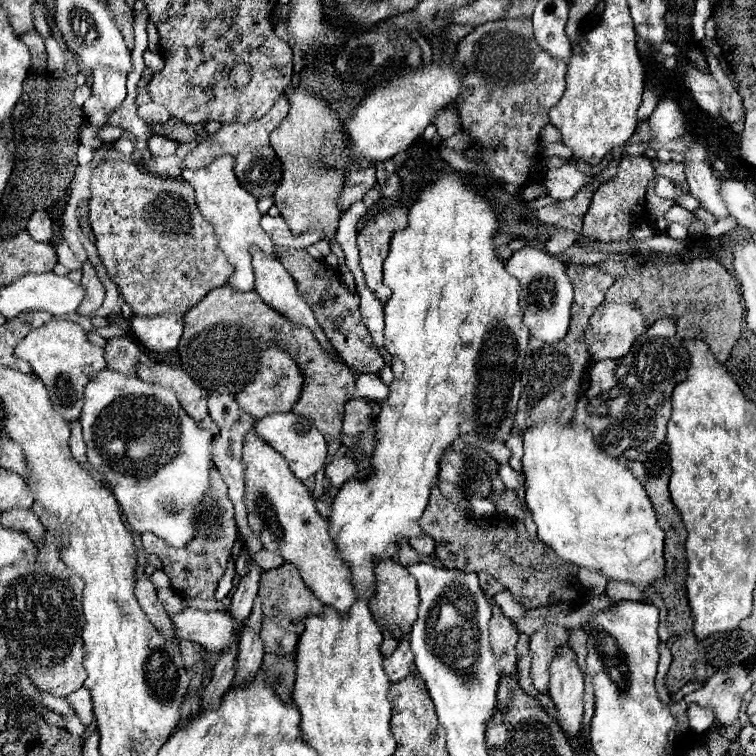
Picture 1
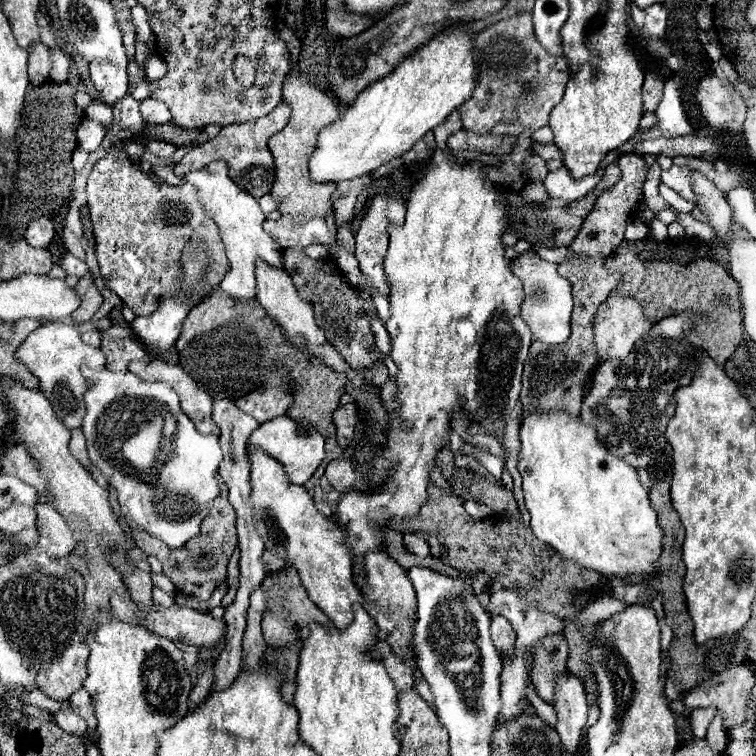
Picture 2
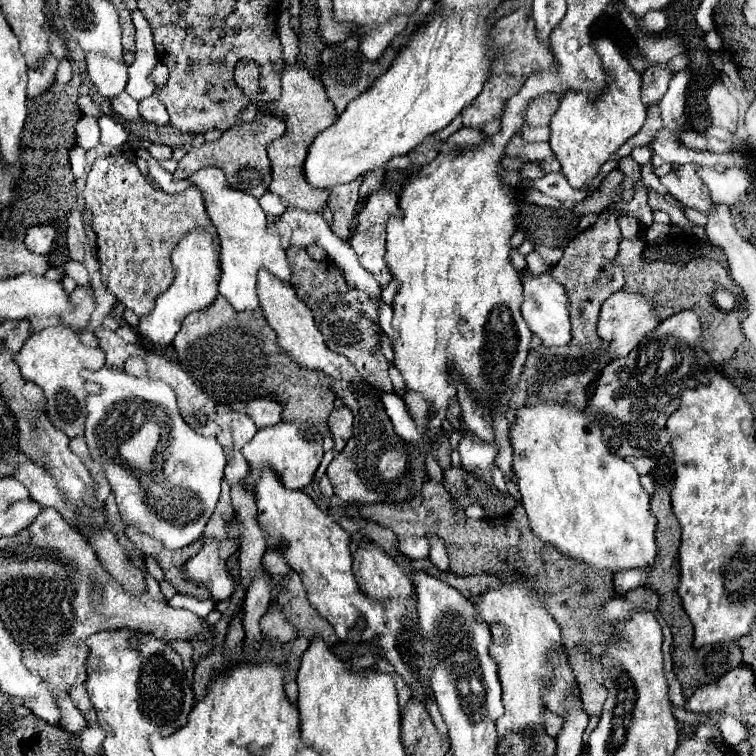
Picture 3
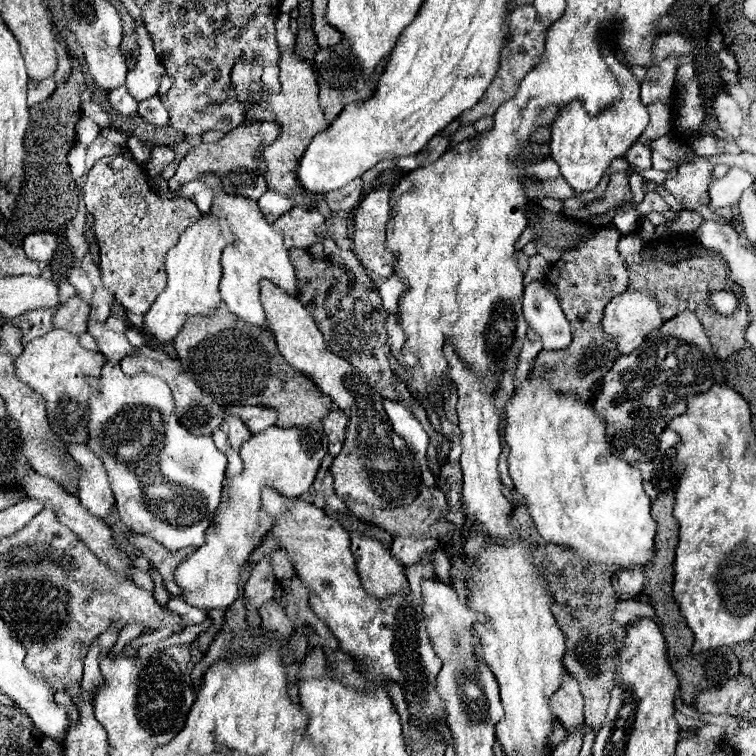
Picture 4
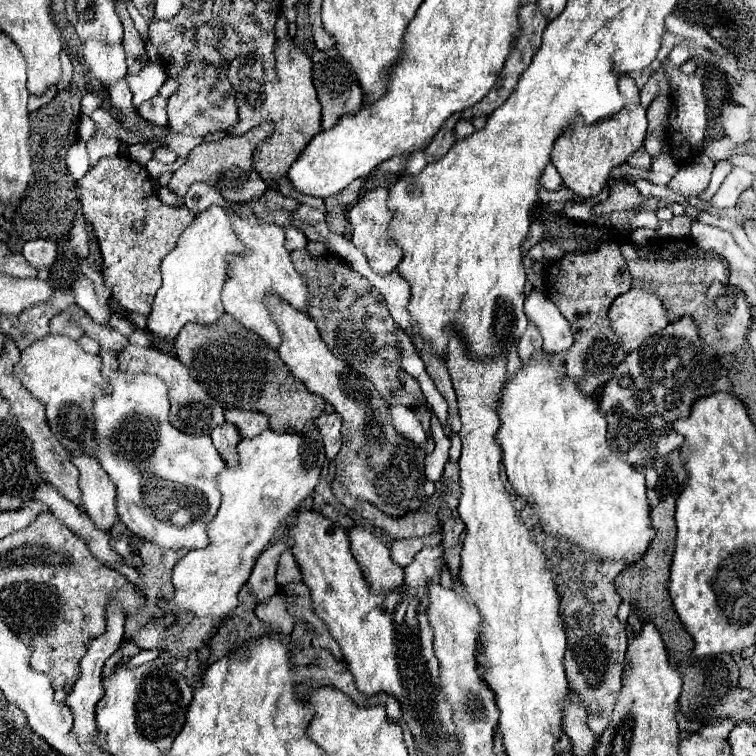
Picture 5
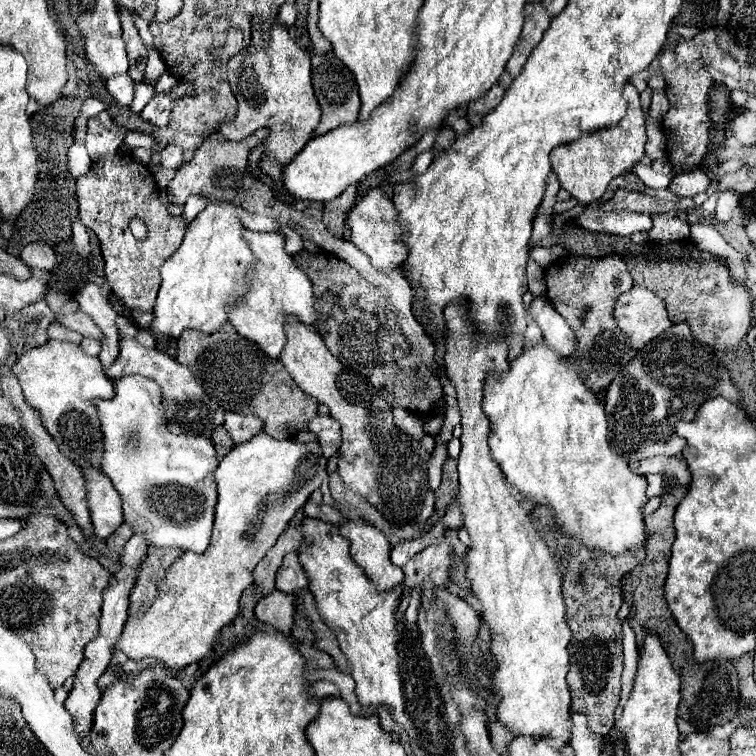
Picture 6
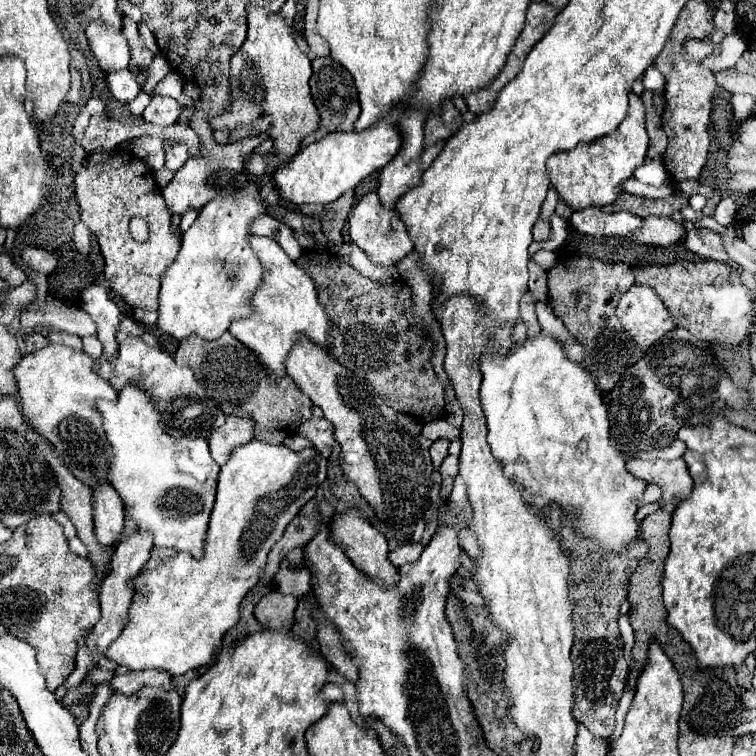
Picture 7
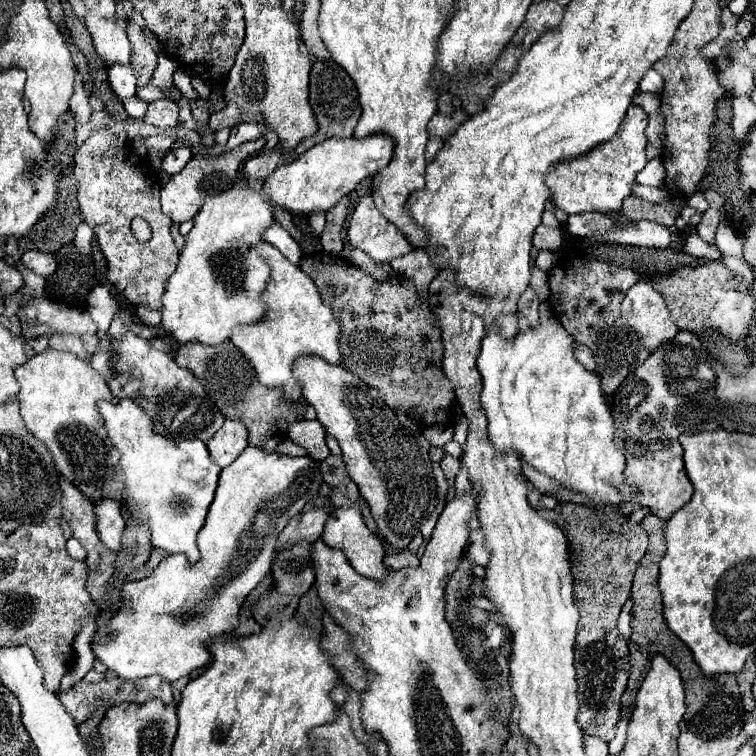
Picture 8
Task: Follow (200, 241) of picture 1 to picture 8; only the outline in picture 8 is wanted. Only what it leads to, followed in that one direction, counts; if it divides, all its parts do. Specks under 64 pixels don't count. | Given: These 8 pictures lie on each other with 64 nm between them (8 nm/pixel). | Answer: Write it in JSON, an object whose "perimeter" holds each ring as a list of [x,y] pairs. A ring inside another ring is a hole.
{"perimeter":[[[98,130],[96,134],[92,134],[76,150],[74,160],[76,160],[74,178],[78,180],[78,204],[80,204],[84,222],[94,230],[100,250],[108,262],[106,278],[128,298],[130,304],[142,306],[148,310],[160,310],[164,282],[172,276],[176,268],[178,248],[174,244],[174,238],[170,236],[172,220],[160,208],[160,188],[156,184],[156,170],[144,158],[140,158],[126,142],[118,142],[116,136],[110,134],[108,130]],[[136,216],[144,218],[152,226],[152,238],[148,242],[138,242],[130,232],[130,222]]]}

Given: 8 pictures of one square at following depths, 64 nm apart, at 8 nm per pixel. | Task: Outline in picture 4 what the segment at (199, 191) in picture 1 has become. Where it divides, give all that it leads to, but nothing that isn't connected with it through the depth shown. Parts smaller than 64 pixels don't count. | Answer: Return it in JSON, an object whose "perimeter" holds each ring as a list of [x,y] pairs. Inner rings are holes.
{"perimeter":[[[204,174],[198,180],[204,182],[214,192],[210,214],[216,218],[224,216],[228,222],[228,230],[234,236],[234,242],[228,244],[226,250],[222,252],[222,280],[220,280],[222,300],[228,304],[230,312],[234,312],[242,320],[268,328],[266,316],[264,316],[264,310],[260,304],[260,294],[258,294],[260,280],[268,278],[268,280],[276,282],[280,288],[284,288],[286,292],[290,292],[292,296],[298,296],[294,268],[290,264],[288,250],[282,246],[282,236],[278,232],[274,232],[272,226],[266,222],[256,200],[246,198],[246,196],[226,194],[222,188],[222,180],[216,174]]]}

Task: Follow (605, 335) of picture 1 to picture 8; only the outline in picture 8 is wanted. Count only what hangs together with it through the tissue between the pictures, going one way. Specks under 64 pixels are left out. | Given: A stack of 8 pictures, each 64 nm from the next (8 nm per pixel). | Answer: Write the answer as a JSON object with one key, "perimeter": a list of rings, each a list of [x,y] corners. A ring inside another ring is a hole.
{"perimeter":[[[634,284],[620,306],[620,318],[630,326],[642,340],[646,348],[658,348],[658,344],[672,340],[678,328],[670,320],[664,298],[648,284]]]}

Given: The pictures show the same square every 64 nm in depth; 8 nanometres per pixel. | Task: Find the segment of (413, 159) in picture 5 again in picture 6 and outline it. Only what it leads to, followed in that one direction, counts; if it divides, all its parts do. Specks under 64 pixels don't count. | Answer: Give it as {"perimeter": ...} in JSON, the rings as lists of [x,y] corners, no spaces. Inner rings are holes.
{"perimeter":[[[424,152],[415,157],[412,164],[412,171],[417,175],[424,173],[434,159],[432,152]]]}

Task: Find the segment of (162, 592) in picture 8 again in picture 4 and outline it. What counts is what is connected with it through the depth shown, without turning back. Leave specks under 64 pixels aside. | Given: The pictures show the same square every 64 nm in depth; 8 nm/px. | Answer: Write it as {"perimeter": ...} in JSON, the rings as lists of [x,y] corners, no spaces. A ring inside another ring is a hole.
{"perimeter":[[[272,426],[244,442],[240,456],[244,460],[244,472],[224,480],[228,500],[212,520],[214,530],[206,532],[206,544],[188,556],[176,570],[176,582],[184,588],[182,596],[190,604],[206,610],[228,608],[238,598],[238,580],[248,564],[248,556],[266,538],[272,526],[272,516],[260,508],[262,486],[272,486],[284,496],[302,496],[312,486],[320,462],[326,456],[326,448],[316,430]]]}

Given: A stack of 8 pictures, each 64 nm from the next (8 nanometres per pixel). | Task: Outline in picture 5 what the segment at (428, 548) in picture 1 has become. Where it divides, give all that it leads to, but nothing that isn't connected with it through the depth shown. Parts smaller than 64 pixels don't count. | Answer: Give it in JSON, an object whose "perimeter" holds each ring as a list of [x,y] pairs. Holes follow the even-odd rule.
{"perimeter":[[[426,536],[426,538],[414,538],[414,540],[394,540],[392,542],[392,560],[398,566],[408,566],[416,552],[420,552],[426,546],[438,546],[440,544],[440,536]]]}

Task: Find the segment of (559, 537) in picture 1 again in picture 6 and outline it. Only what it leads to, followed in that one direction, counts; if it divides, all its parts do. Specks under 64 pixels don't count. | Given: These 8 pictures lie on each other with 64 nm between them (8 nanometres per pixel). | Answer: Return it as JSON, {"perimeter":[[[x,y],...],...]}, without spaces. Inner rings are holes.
{"perimeter":[[[538,344],[518,354],[512,366],[502,376],[490,378],[484,388],[484,412],[490,414],[492,432],[490,448],[494,460],[500,462],[506,480],[526,496],[552,510],[554,522],[566,536],[580,540],[586,548],[620,556],[632,548],[644,546],[648,532],[644,528],[642,508],[646,504],[646,478],[634,474],[628,462],[610,450],[608,422],[602,402],[590,392],[582,378],[562,364],[560,354],[546,344]]]}

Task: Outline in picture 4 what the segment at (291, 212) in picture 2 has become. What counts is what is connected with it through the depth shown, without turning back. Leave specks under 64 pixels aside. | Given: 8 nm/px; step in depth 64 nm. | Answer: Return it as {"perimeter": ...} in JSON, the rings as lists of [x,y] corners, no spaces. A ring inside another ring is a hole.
{"perimeter":[[[282,52],[280,56],[280,84],[282,90],[278,94],[268,92],[262,82],[260,82],[260,66],[236,66],[232,68],[232,84],[238,92],[238,100],[242,100],[248,118],[246,124],[254,122],[254,120],[270,120],[282,126],[280,136],[276,138],[274,144],[270,144],[268,148],[264,148],[262,152],[262,160],[266,164],[266,180],[268,180],[268,188],[284,194],[292,200],[292,204],[296,208],[314,208],[314,196],[304,190],[304,186],[298,182],[294,168],[298,166],[300,158],[304,156],[304,150],[308,148],[308,144],[312,142],[312,138],[322,132],[324,128],[328,128],[328,122],[324,118],[324,108],[318,102],[318,82],[316,76],[310,68],[310,64],[306,64],[300,56],[290,54],[290,52]]]}

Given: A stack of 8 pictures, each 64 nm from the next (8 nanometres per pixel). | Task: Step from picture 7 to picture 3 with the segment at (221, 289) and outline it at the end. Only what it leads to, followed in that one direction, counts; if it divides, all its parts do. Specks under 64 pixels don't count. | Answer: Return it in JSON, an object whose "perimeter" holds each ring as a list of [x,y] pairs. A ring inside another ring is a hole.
{"perimeter":[[[194,230],[192,234],[188,234],[174,248],[172,264],[174,264],[174,270],[176,270],[172,286],[164,294],[158,296],[156,308],[148,316],[142,316],[140,322],[138,322],[138,326],[136,326],[136,332],[144,340],[160,344],[160,346],[172,344],[174,336],[180,330],[182,320],[190,312],[196,312],[198,308],[208,308],[214,302],[214,296],[218,294],[220,262],[218,262],[218,254],[216,254],[216,248],[214,248],[214,236],[208,234],[208,232],[202,232],[202,230],[200,232]]]}

